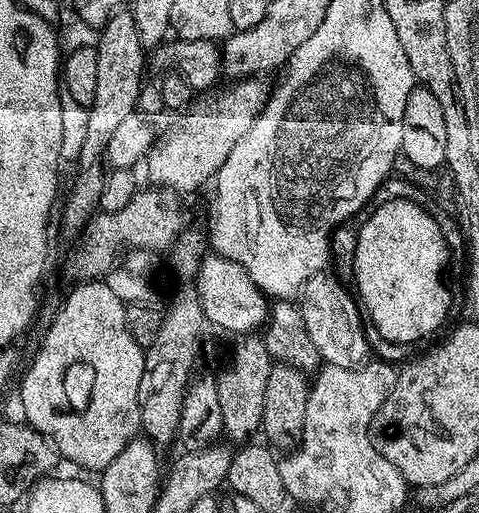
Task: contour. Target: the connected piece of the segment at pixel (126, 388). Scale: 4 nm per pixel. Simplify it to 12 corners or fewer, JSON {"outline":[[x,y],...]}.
{"outline":[[105,280],[22,377],[25,424],[101,471],[139,436],[146,354]]}

